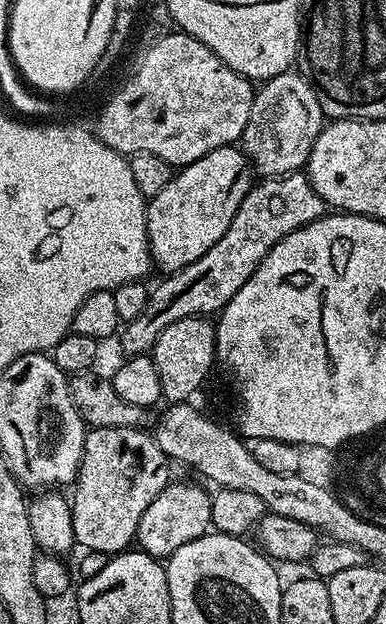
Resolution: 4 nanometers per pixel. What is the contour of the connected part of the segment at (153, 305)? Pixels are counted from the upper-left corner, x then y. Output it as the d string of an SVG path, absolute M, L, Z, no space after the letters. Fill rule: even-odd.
M305 174L266 177L258 182L251 186L236 217L232 217L228 233L224 233L224 237L220 237L220 241L216 241L216 245L212 245L204 257L184 269L167 274L166 280L150 291L144 313L121 328L120 340L127 356L149 352L156 337L160 337L162 330L172 325L172 321L180 321L189 315L210 317L221 312L226 303L232 301L240 285L244 285L244 281L256 273L276 241L288 237L288 233L297 227L308 225L327 214L326 202L320 193L316 193L316 189L312 189Z

